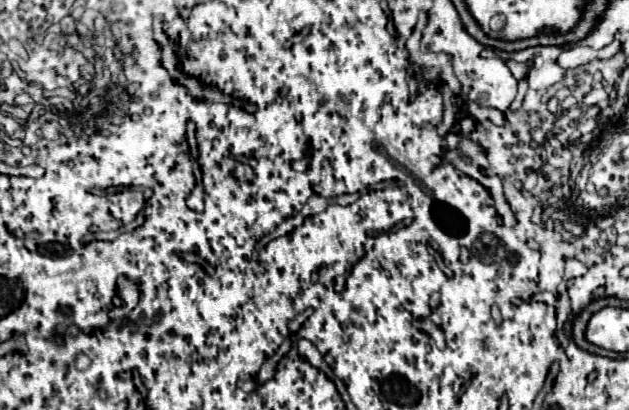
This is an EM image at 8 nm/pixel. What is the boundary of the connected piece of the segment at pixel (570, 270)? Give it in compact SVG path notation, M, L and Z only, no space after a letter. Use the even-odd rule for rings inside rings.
M576 259L565 260L565 279L576 278L584 275L588 268Z

